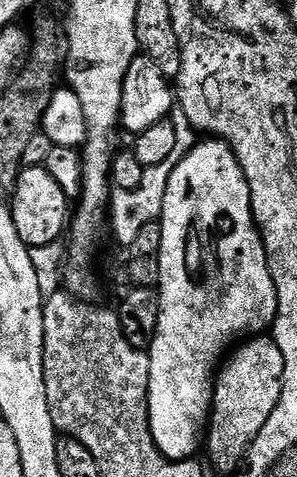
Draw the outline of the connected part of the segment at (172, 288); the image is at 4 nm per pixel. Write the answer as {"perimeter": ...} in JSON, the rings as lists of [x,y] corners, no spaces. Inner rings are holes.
{"perimeter":[[[205,138],[196,143],[175,166],[167,182],[166,198],[159,219],[163,230],[159,258],[161,309],[158,328],[147,351],[151,366],[149,425],[155,446],[169,460],[196,457],[197,447],[200,444],[202,447],[213,406],[215,373],[226,355],[225,347],[232,340],[240,341],[272,329],[273,319],[277,316],[277,291],[271,278],[265,243],[253,222],[251,194],[244,186],[225,188],[221,181],[241,182],[244,179],[243,170],[229,145],[220,138]]]}

